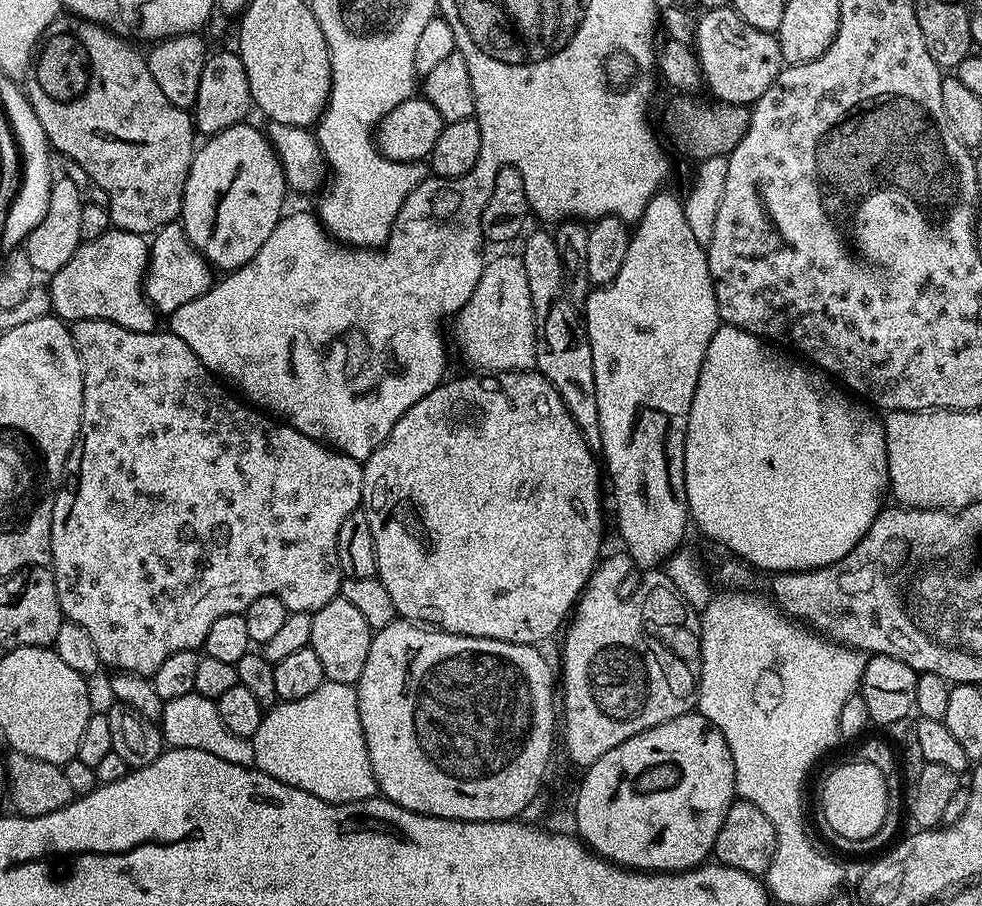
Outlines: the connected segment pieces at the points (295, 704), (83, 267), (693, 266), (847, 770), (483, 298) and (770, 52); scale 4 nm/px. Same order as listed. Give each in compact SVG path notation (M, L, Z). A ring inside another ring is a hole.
M329 680L314 694L306 694L306 698L277 703L265 711L264 721L251 741L255 767L279 784L294 786L335 804L371 800L377 795L353 685Z
M111 227L106 234L83 241L74 258L70 258L70 262L66 262L62 270L51 273L52 284L47 285L49 298L52 300L51 311L65 322L105 320L135 332L157 331L158 313L144 295L144 277L148 271L149 251L149 241L141 233L127 232L121 228Z
M661 190L653 196L642 218L635 225L626 250L626 262L622 262L622 270L618 270L618 278L614 278L614 282L609 284L593 287L582 307L582 320L586 325L588 341L594 354L594 386L598 394L598 422L600 423L599 447L604 448L602 460L606 465L607 475L608 472L612 475L612 496L616 499L616 522L620 526L620 536L628 547L625 548L627 555L642 568L656 568L668 562L672 556L681 551L680 543L683 542L688 528L690 529L688 499L684 485L684 439L688 429L690 406L694 402L694 390L698 386L698 374L702 374L702 362L706 358L710 338L714 338L716 331L722 327L718 302L714 294L714 282L710 278L707 251L698 244L693 231L690 230L684 213L684 200L680 196L679 198L670 196L667 192Z
M853 758L849 764L840 764L824 780L820 788L820 812L828 823L828 828L836 836L844 840L856 840L863 842L878 830L882 830L882 821L886 818L886 806L888 805L888 791L886 790L886 778L882 778L882 770L870 762L859 758Z
M496 256L487 261L482 270L482 278L478 286L474 286L474 294L470 294L470 302L462 306L455 317L456 340L460 343L460 352L473 364L488 374L497 372L523 372L535 369L536 366L536 327L534 326L534 310L530 302L530 286L526 283L526 270L523 259L516 256Z
M731 6L710 8L703 15L694 24L694 51L700 63L703 83L721 104L755 104L766 90L770 90L774 78L778 78L786 66L779 40L773 33L754 30L754 26L747 24Z

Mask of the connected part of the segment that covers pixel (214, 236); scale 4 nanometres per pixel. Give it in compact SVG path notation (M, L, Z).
M252 122L230 126L217 136L207 137L192 157L180 211L184 233L213 269L220 271L221 268L221 273L224 274L233 272L235 268L241 268L243 264L250 262L250 258L254 258L254 254L262 250L262 242L266 242L266 238L274 234L274 226L278 226L282 215L280 207L284 204L284 192L288 191L289 186L284 181L280 160L267 135L261 129L259 132Z

